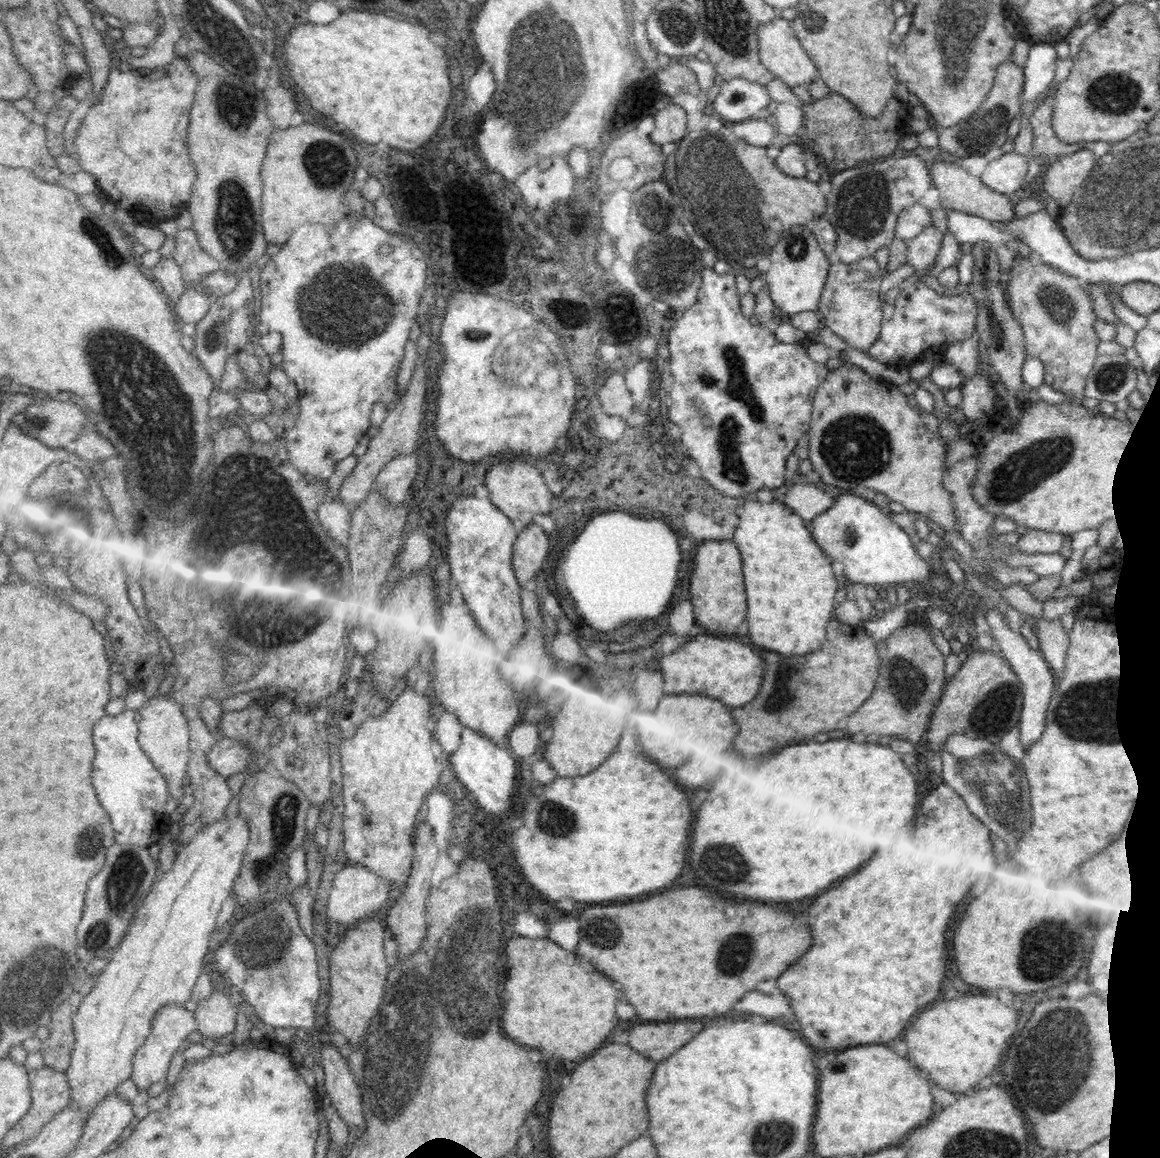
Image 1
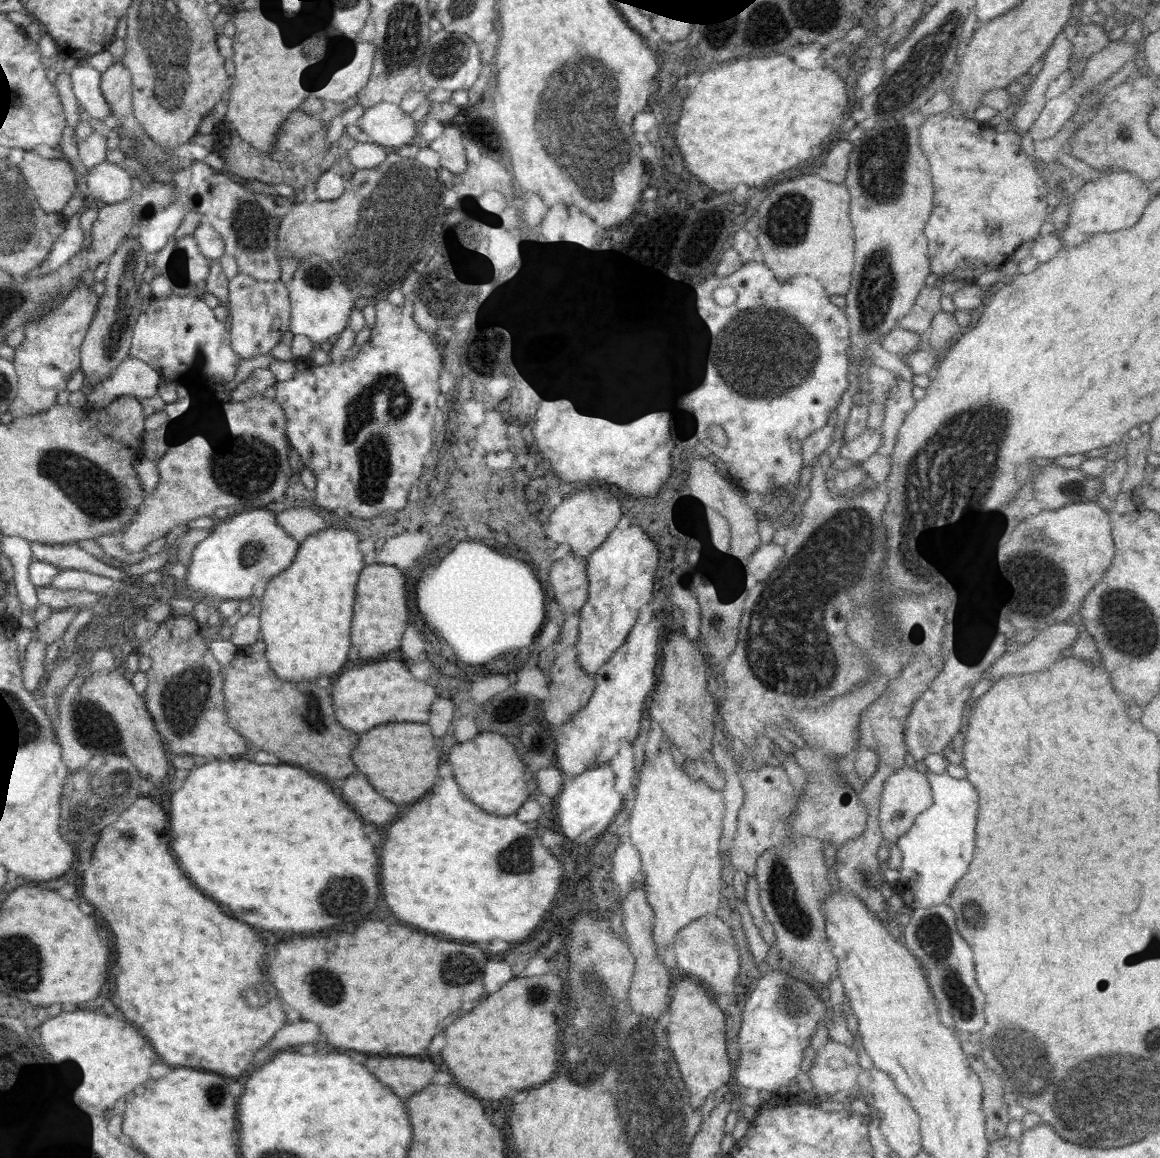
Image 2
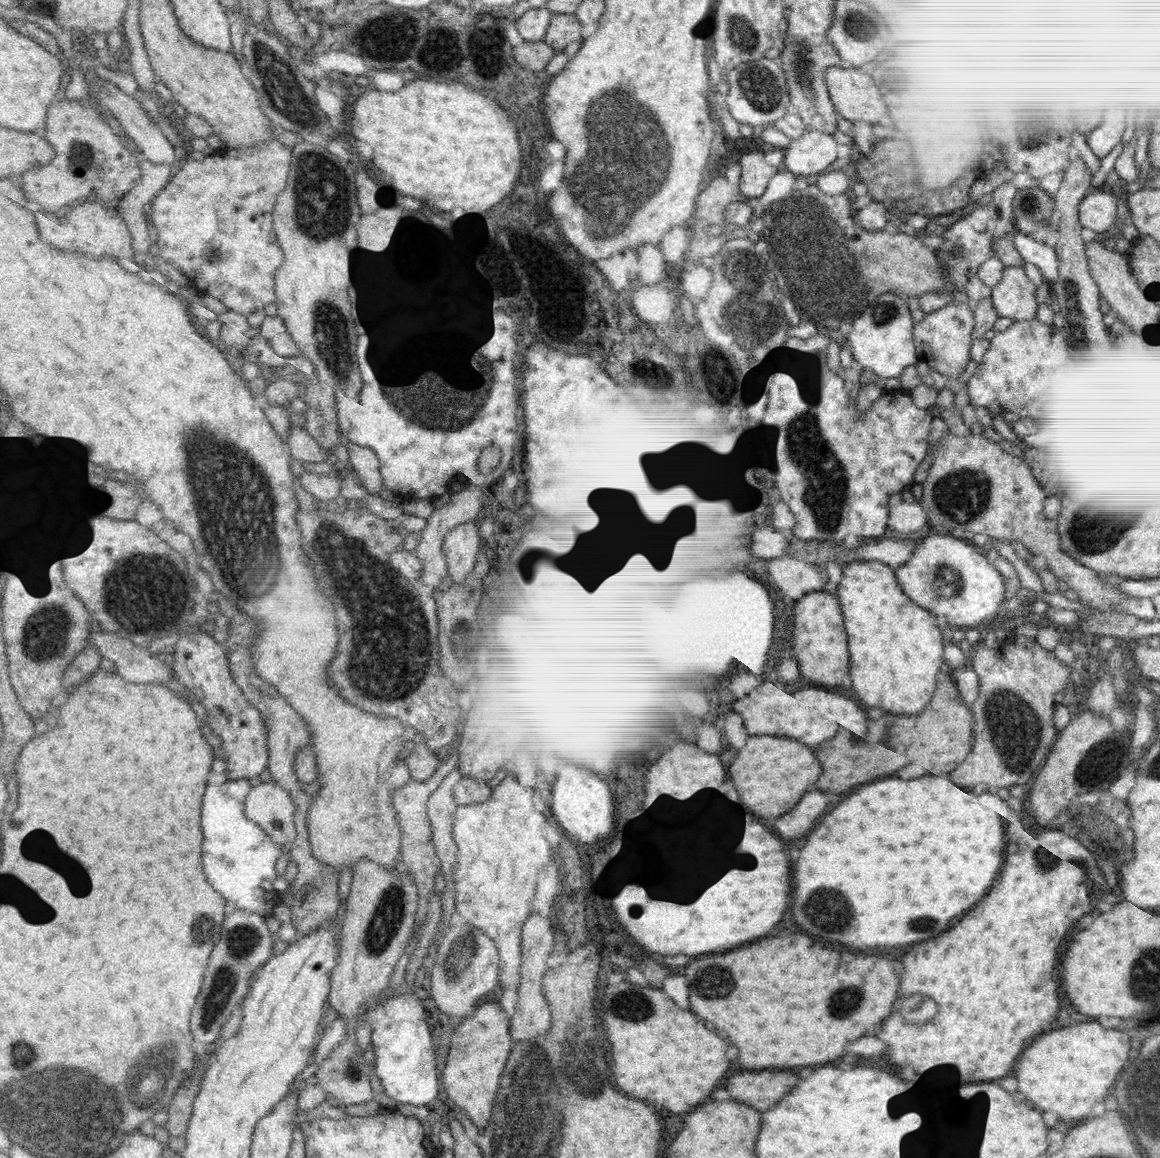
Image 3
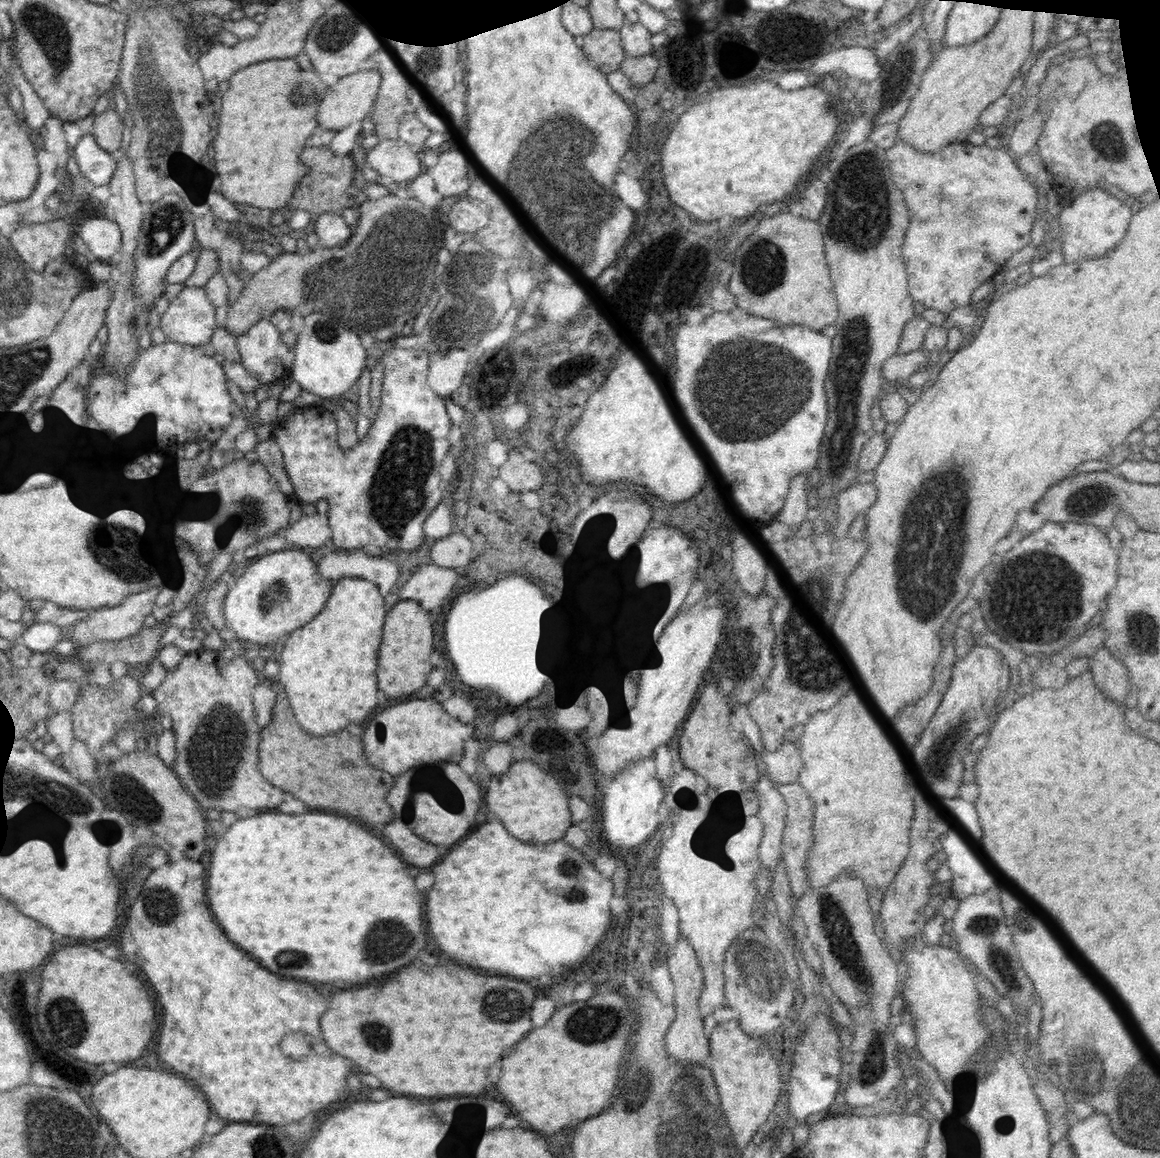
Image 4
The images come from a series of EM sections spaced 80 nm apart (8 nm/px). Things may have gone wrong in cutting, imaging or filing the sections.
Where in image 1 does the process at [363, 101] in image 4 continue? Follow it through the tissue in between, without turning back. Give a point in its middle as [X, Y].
[777, 48]

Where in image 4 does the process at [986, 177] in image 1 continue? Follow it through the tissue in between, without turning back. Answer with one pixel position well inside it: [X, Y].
[103, 237]

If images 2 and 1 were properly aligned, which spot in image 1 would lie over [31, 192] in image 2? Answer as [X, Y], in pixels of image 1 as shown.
[1084, 185]

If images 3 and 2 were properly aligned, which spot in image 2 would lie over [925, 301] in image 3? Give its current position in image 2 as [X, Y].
[279, 271]

